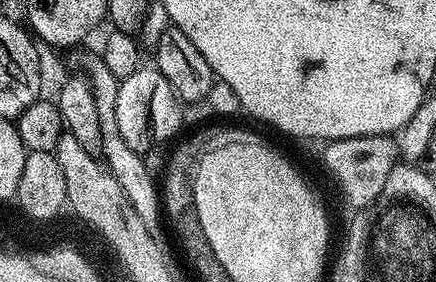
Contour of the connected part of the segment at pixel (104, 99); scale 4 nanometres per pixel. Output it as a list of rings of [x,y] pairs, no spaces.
[[[99,55],[89,58],[84,63],[83,69],[82,72],[95,96],[97,115],[101,115],[102,160],[113,175],[113,179],[121,183],[121,191],[125,191],[133,211],[141,215],[141,223],[145,223],[145,227],[149,227],[152,231],[158,230],[159,221],[161,225],[161,189],[157,184],[156,174],[151,173],[149,167],[145,167],[140,153],[133,151],[133,147],[129,147],[129,143],[121,139],[121,131],[117,127],[117,91],[120,78],[115,77],[113,71],[109,71],[109,67],[105,67],[102,56]]]

